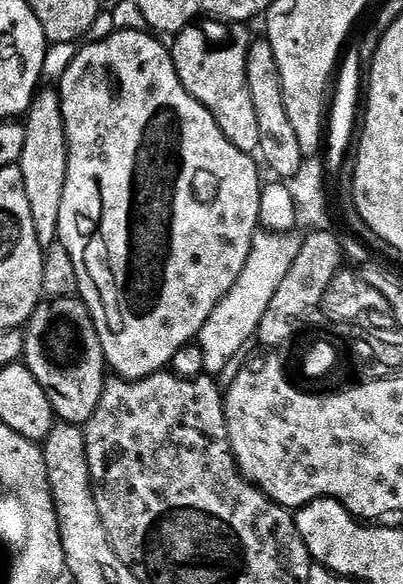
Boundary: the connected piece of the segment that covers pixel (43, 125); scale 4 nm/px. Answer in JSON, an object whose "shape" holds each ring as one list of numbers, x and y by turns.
{"shape":[[56,90,41,91,26,113,25,145,18,167,22,174,22,182,26,186,30,214,34,217,34,230,38,234,38,242,45,249,57,243,60,234,58,214,62,214,62,190,66,190,67,165,68,143,62,118,60,93]]}

